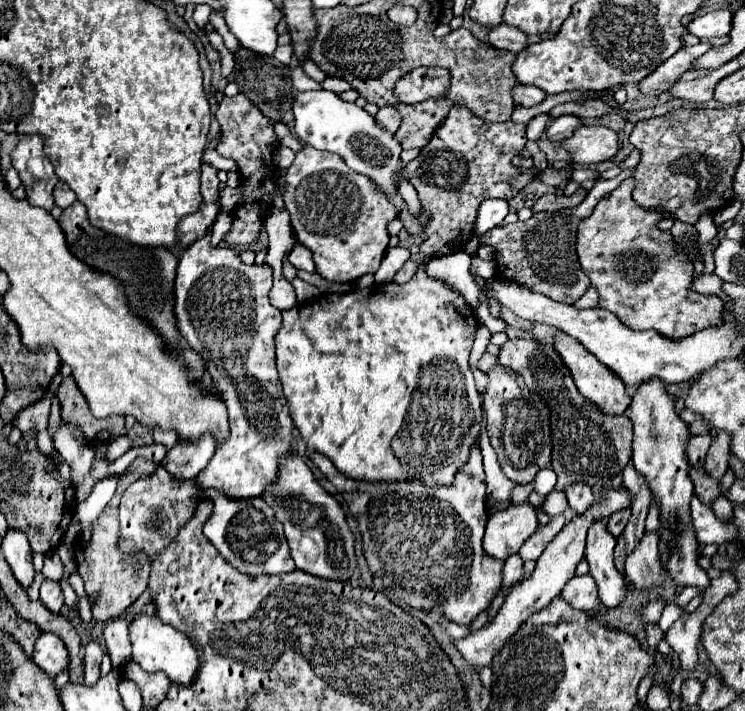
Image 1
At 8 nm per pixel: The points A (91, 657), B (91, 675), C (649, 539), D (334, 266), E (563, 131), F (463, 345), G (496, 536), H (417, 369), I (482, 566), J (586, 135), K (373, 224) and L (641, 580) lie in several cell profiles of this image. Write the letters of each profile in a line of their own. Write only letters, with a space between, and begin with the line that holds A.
A B
C L
D K
E
F H
G
I
J

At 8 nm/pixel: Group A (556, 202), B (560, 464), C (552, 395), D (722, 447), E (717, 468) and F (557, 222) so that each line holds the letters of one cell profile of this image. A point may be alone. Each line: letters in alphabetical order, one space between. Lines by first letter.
A
B C
D E
F

